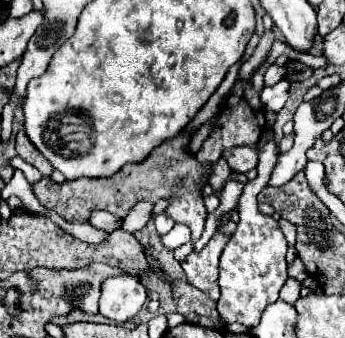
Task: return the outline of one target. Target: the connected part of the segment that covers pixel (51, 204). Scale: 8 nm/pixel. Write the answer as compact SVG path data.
M181 133L177 139L169 139L163 145L159 145L145 161L129 163L111 177L103 177L103 179L85 177L85 179L75 179L65 183L55 183L49 177L43 177L31 189L43 207L59 213L65 221L75 221L75 223L85 223L93 209L105 209L123 219L129 213L129 209L141 199L157 203L161 197L169 197L171 205L167 207L167 215L173 217L177 223L189 225L193 233L191 241L195 243L203 233L203 225L207 217L207 209L203 197L199 195L199 189L201 183L207 181L209 169L213 165L197 165L195 155L189 155L185 151L187 143L189 143L189 135Z

